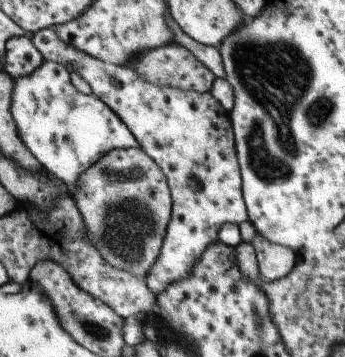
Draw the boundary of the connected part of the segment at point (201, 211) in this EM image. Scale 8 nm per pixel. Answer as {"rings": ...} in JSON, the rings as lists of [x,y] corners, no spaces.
{"rings":[[[50,28],[34,33],[33,41],[46,61],[76,70],[108,106],[113,107],[138,138],[140,147],[165,171],[173,192],[173,217],[162,254],[153,273],[144,280],[154,294],[166,292],[174,282],[194,274],[194,266],[216,244],[222,226],[249,220],[243,190],[237,138],[230,111],[211,93],[194,92],[143,79],[132,68],[98,60],[58,36]]]}

